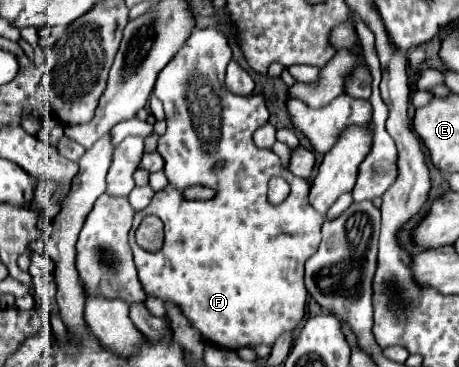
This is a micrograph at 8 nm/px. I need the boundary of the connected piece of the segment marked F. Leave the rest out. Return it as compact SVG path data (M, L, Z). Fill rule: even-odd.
M198 29L160 71L154 95L164 103L168 129L158 137L156 151L164 157L164 173L170 185L154 195L148 209L136 213L130 229L130 247L134 251L134 263L146 295L174 303L192 327L200 331L204 341L216 343L224 349L240 349L260 343L272 347L282 333L296 329L306 315L304 263L320 245L320 227L324 217L308 203L310 183L284 169L276 153L258 149L252 143L252 133L268 123L268 109L262 95L252 93L240 97L226 89L224 73L230 59L230 45L220 31ZM272 177L284 177L292 187L282 205L272 205L266 199L268 181ZM188 185L210 187L216 195L208 201L186 201L182 197L182 189ZM146 215L158 215L164 223L164 247L156 253L140 249L134 241L134 231Z

